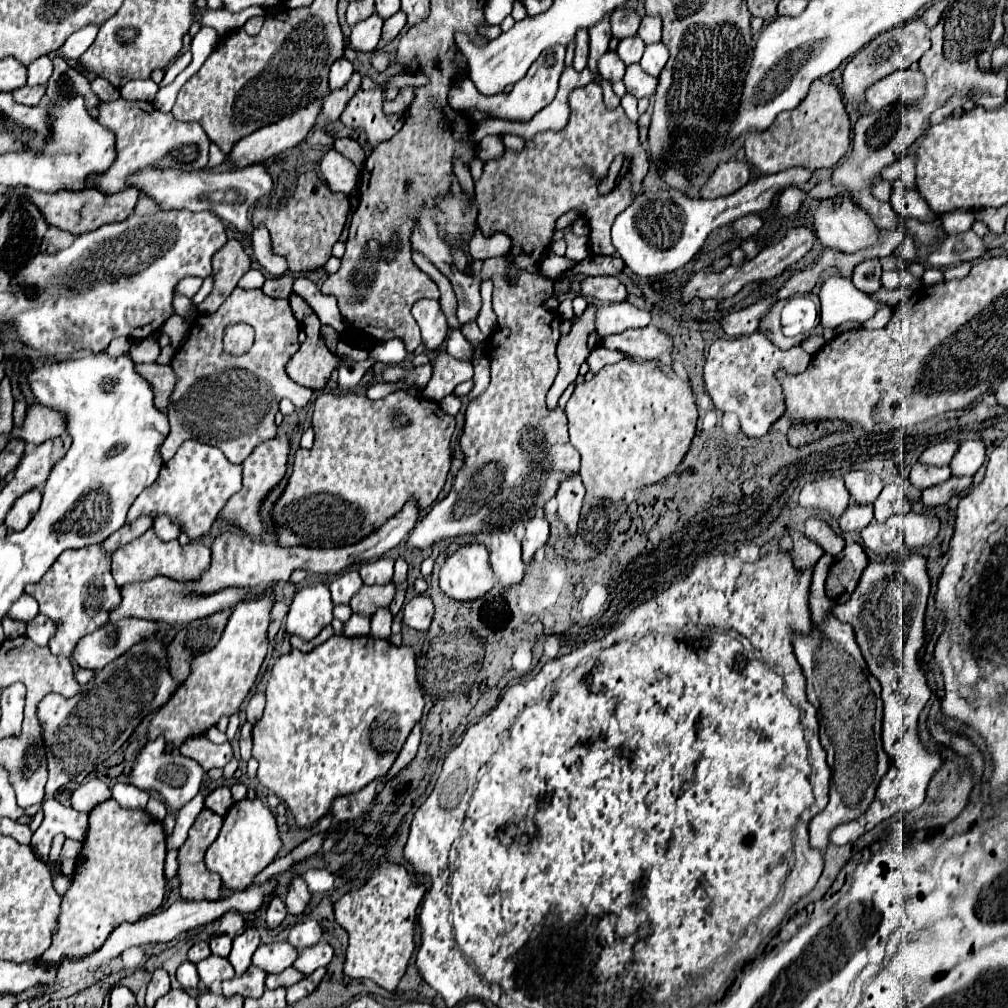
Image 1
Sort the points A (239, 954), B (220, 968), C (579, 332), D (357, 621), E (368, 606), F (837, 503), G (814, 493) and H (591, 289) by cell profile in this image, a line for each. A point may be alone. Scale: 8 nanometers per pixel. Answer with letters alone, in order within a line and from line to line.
A
B
C
D
E
F G
H

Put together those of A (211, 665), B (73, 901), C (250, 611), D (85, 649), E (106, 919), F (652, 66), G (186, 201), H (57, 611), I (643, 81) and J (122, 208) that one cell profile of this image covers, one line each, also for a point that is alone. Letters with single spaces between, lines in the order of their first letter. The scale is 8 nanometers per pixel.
A C
B E
D
F
G
H
I
J

